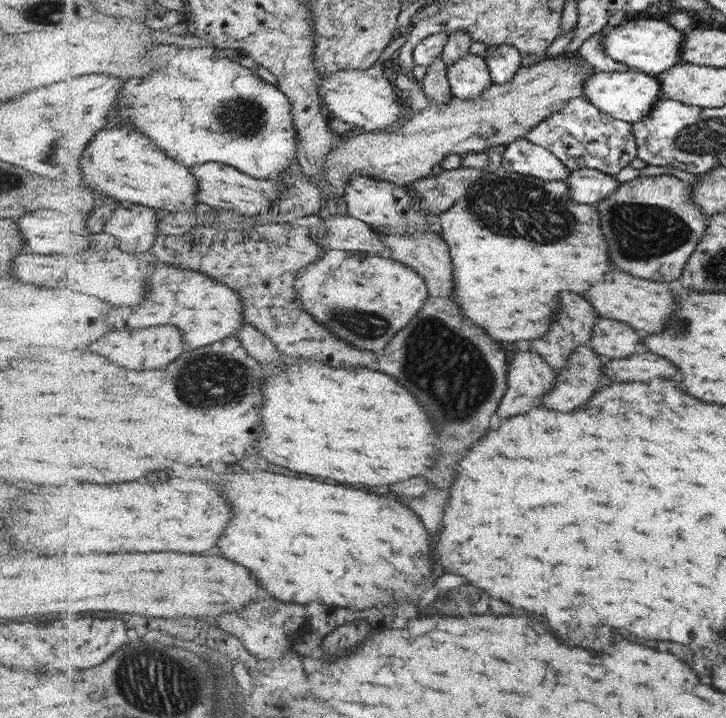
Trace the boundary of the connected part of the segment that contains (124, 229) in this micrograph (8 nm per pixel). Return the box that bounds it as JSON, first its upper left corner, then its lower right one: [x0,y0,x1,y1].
[103,202,162,254]

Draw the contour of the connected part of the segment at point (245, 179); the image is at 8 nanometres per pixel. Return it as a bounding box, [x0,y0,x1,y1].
[192,162,284,216]

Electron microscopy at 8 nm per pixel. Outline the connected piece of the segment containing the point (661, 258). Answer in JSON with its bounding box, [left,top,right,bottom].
[596,176,710,282]

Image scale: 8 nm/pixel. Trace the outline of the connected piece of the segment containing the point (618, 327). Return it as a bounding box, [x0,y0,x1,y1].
[587,318,641,359]

